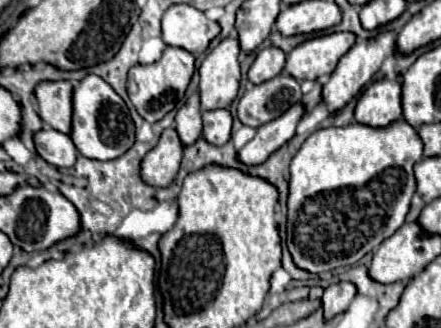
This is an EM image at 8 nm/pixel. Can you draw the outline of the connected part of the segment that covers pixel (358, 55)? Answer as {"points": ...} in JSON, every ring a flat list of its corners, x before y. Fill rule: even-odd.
{"points":[[383,31,383,33,379,33,377,37,373,37,373,39,359,39,359,41,341,57,337,69,335,69,335,71,331,73,331,77,323,83,323,91,321,91,323,99,321,99,321,103,327,107,329,115,339,113,353,97,357,97,359,91,363,89,363,85,367,85,367,83,371,81,371,77,381,69,381,63,383,63,389,55,393,55,393,53,395,53,395,35,393,35,393,33,389,35,389,31]]}

